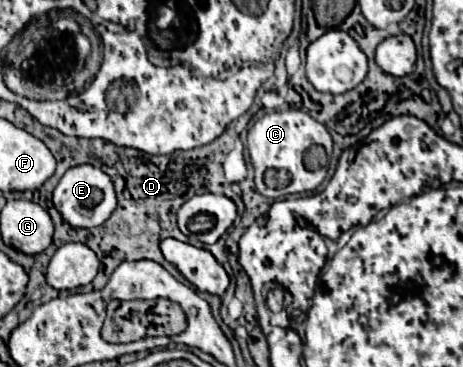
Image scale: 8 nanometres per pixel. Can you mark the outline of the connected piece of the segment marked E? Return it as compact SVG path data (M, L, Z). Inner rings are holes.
M80 164L80 166L68 168L66 174L60 178L58 186L54 188L52 202L54 202L56 210L62 214L62 218L70 226L76 226L76 228L102 226L110 218L114 208L118 206L112 178L92 164Z

